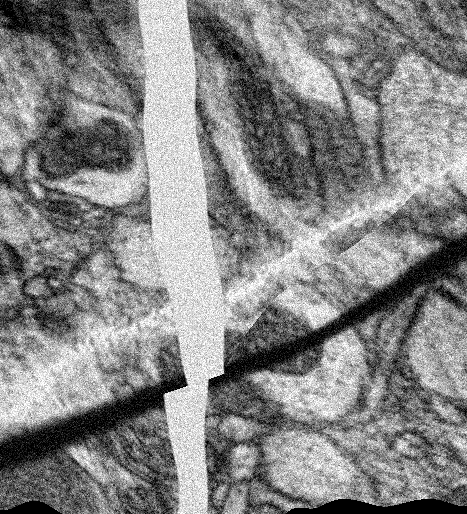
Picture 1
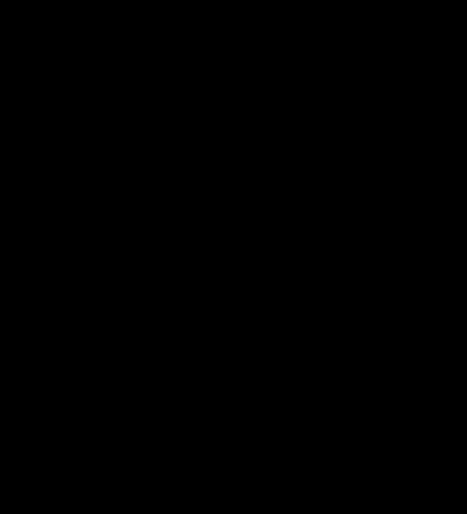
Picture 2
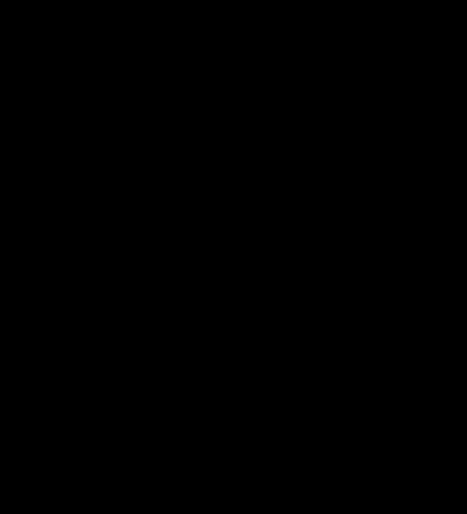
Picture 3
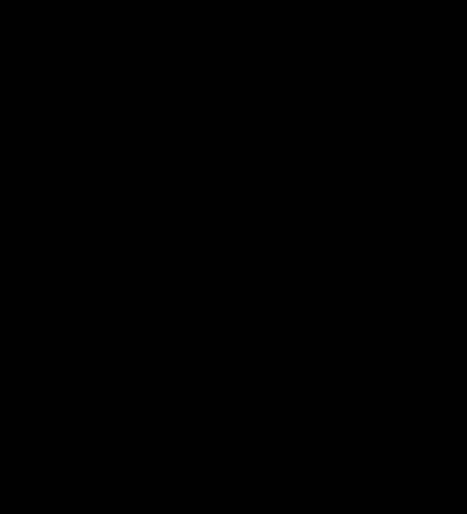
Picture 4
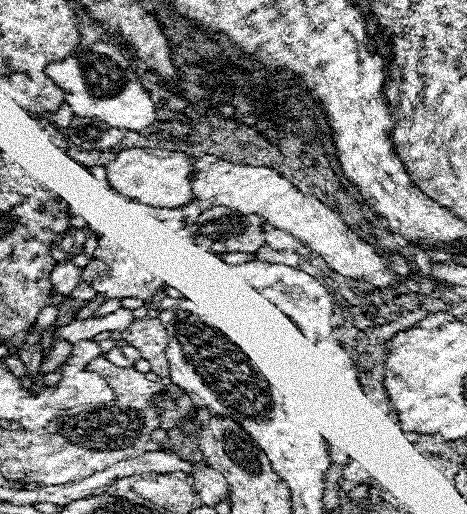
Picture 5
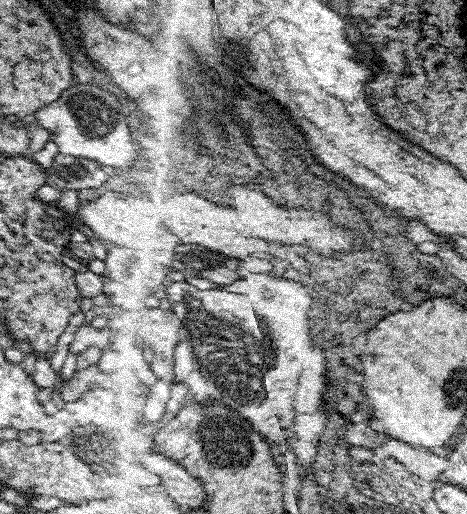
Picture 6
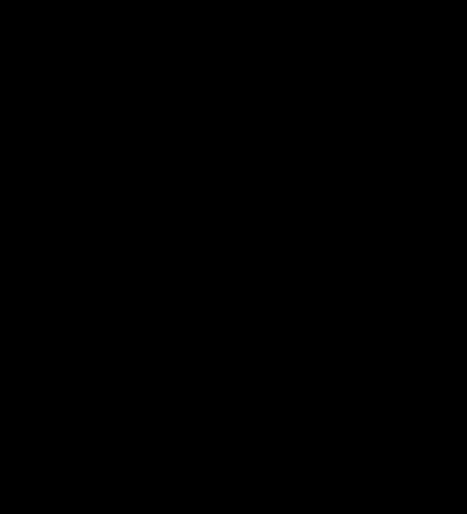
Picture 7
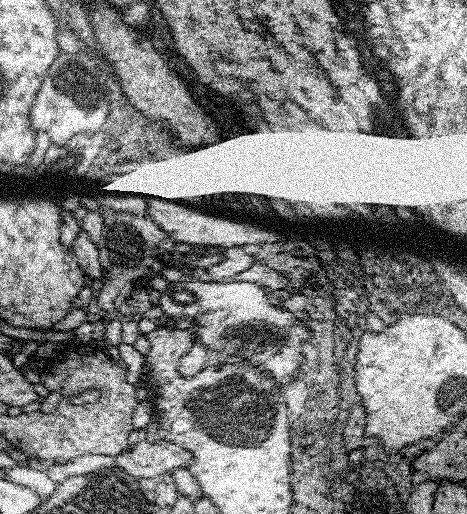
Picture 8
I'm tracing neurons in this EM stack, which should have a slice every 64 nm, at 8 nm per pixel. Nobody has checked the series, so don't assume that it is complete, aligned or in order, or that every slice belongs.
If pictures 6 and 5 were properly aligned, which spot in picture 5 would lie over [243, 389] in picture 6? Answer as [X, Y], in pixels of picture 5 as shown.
[242, 397]

